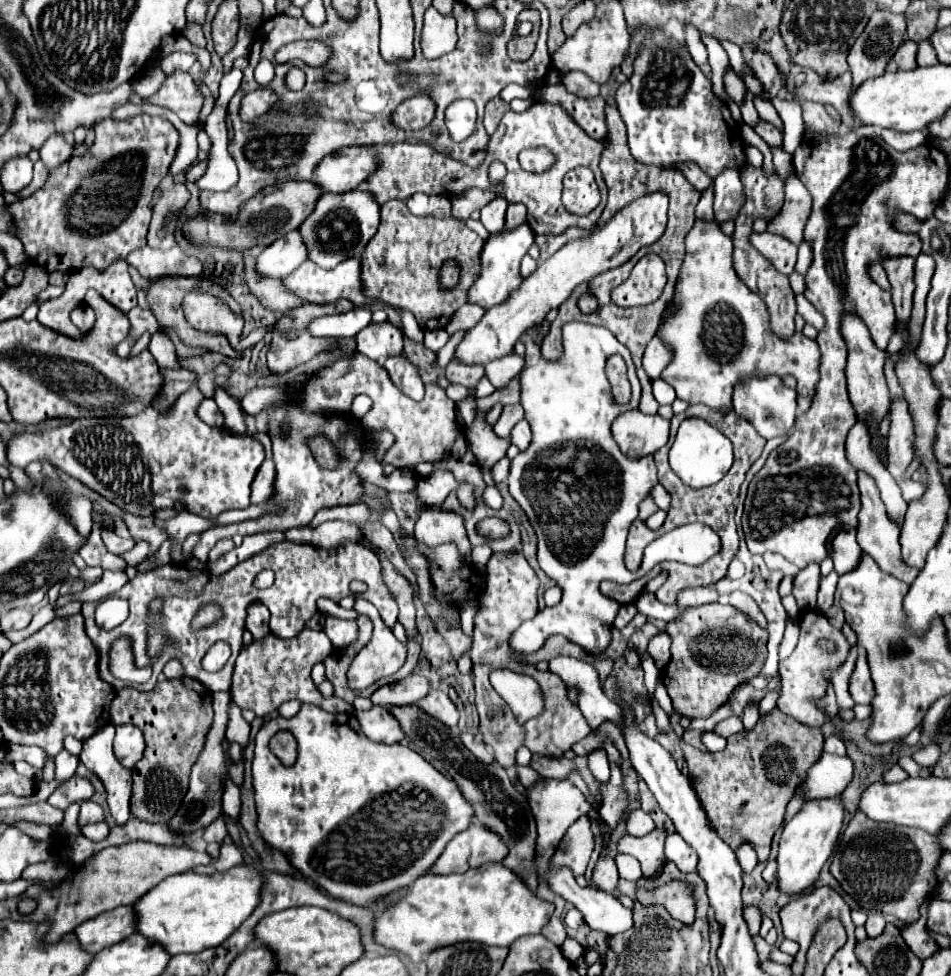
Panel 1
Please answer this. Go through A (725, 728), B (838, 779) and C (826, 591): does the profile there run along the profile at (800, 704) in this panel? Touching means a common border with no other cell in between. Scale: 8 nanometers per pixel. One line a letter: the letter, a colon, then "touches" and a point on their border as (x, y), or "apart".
A: apart
B: apart
C: touches (818, 614)

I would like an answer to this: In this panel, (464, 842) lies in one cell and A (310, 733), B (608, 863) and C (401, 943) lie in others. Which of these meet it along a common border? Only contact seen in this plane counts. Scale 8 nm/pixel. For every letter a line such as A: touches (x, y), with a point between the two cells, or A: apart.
A: touches (448, 843)
B: apart
C: touches (466, 870)

